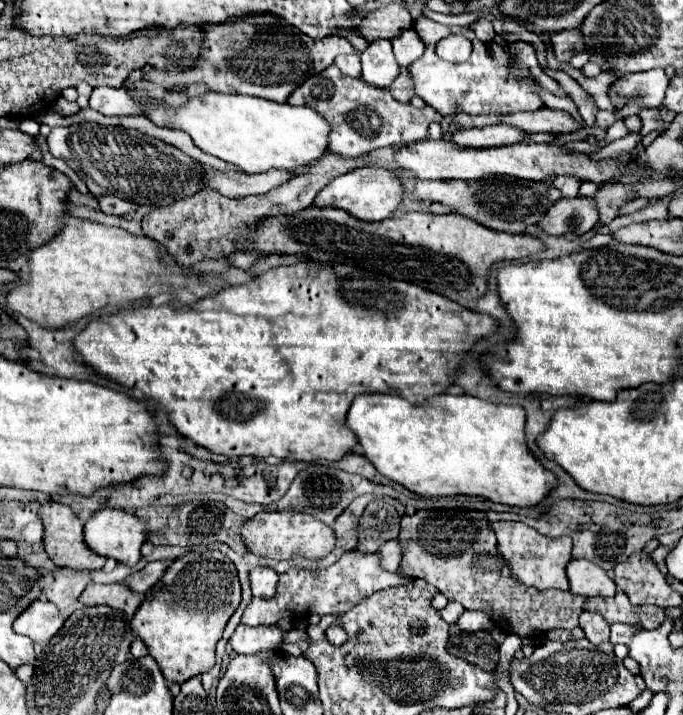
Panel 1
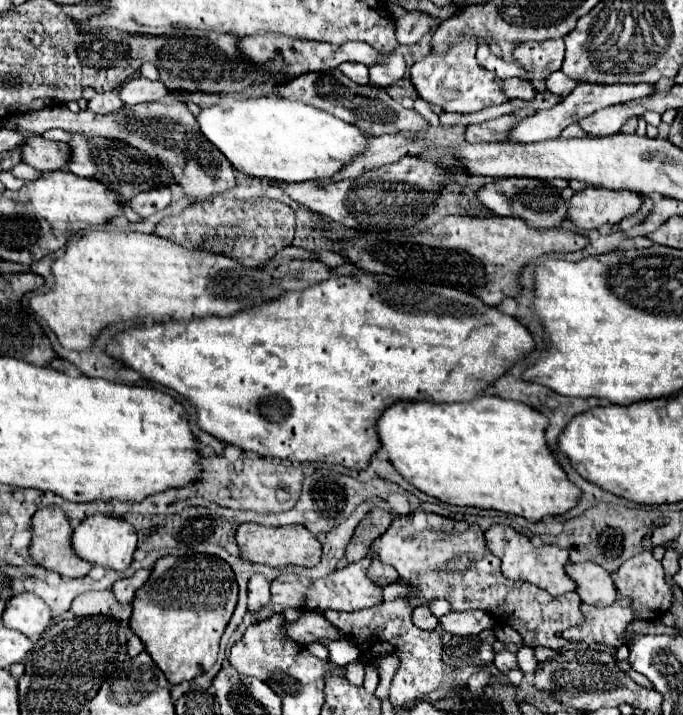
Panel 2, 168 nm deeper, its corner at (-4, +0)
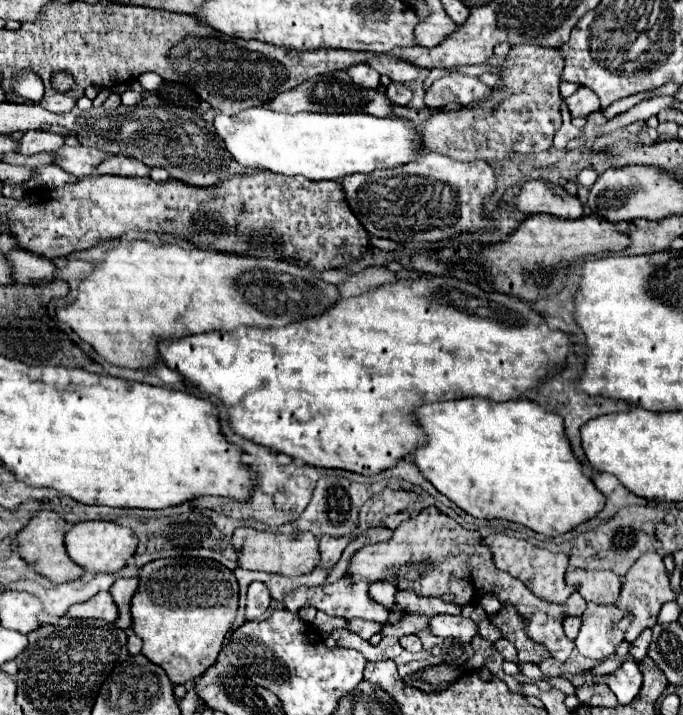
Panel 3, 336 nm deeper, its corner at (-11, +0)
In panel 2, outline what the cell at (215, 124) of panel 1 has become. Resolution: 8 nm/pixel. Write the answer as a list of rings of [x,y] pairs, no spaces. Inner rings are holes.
[[[225,96],[215,106],[203,108],[197,122],[207,140],[213,142],[225,154],[225,158],[231,162],[235,170],[249,176],[269,178],[279,182],[305,182],[317,178],[331,178],[341,168],[345,168],[353,158],[361,156],[371,140],[371,136],[361,132],[355,124],[347,124],[335,118],[333,114],[321,112],[319,108],[301,102],[281,100],[279,96],[263,96],[249,100],[235,100],[231,96]]]

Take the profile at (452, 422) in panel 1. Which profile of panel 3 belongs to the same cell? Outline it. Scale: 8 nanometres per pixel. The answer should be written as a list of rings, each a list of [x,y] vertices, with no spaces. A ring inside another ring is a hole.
[[[462,398],[462,400],[448,400],[448,402],[430,402],[430,404],[422,404],[420,408],[416,408],[414,418],[420,424],[420,428],[424,430],[424,434],[426,434],[426,442],[420,444],[412,452],[414,454],[414,464],[418,466],[422,476],[440,494],[444,494],[448,500],[452,500],[458,508],[462,508],[466,514],[470,514],[474,518],[504,518],[504,520],[516,522],[516,524],[528,526],[534,532],[540,532],[540,534],[546,534],[546,536],[558,536],[558,534],[564,534],[564,532],[576,528],[584,520],[594,518],[596,512],[600,512],[602,506],[604,506],[604,494],[592,484],[592,480],[588,476],[584,476],[584,472],[580,468],[580,462],[572,454],[570,442],[568,442],[568,438],[564,434],[562,416],[544,410],[536,402],[530,402],[526,398],[522,398],[522,400],[508,400],[508,402],[492,402],[492,400],[486,400],[486,398]]]

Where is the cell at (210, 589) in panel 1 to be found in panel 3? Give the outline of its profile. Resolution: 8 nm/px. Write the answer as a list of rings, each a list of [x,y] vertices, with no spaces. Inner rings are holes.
[[[160,558],[140,568],[140,584],[132,598],[132,628],[142,638],[142,654],[162,666],[172,684],[200,678],[218,658],[228,630],[236,620],[238,582],[232,570],[204,558]]]

